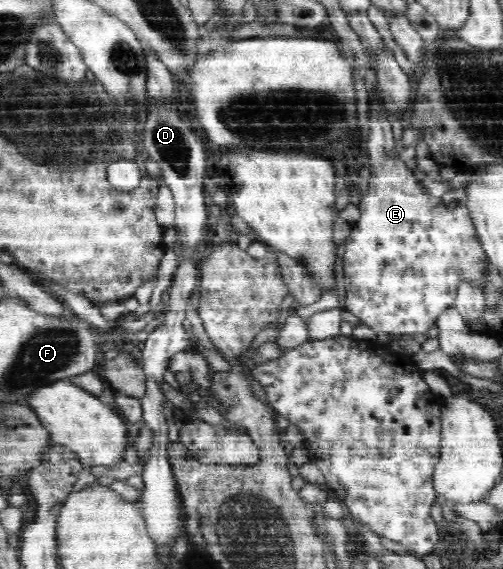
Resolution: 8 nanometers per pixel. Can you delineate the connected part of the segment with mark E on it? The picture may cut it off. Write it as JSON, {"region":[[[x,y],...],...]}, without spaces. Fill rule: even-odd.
{"region":[[[378,87],[368,102],[368,155],[371,180],[368,180],[369,196],[357,200],[361,211],[359,220],[352,224],[349,236],[340,251],[343,258],[346,310],[380,335],[400,334],[404,337],[420,332],[426,333],[435,326],[437,316],[456,300],[457,287],[465,279],[481,284],[487,268],[486,252],[475,238],[475,227],[468,206],[447,210],[439,198],[425,194],[423,186],[413,178],[405,164],[394,156],[395,138],[391,131],[391,120],[381,103]]]}

